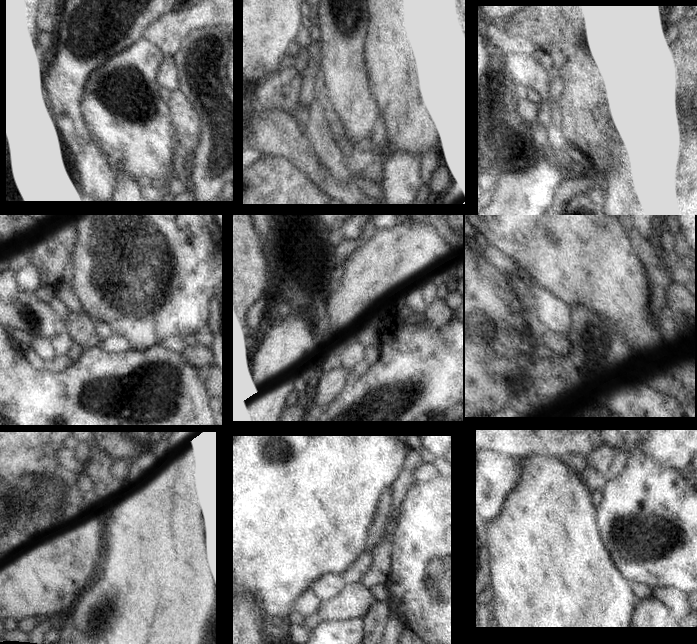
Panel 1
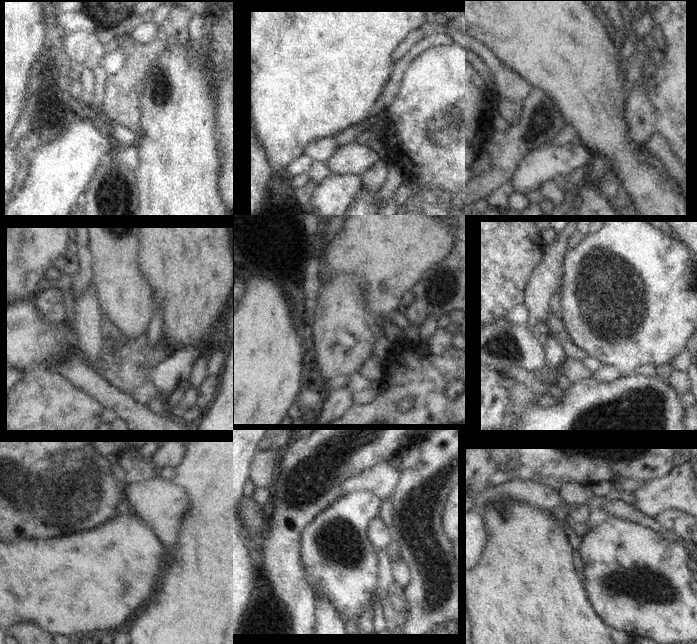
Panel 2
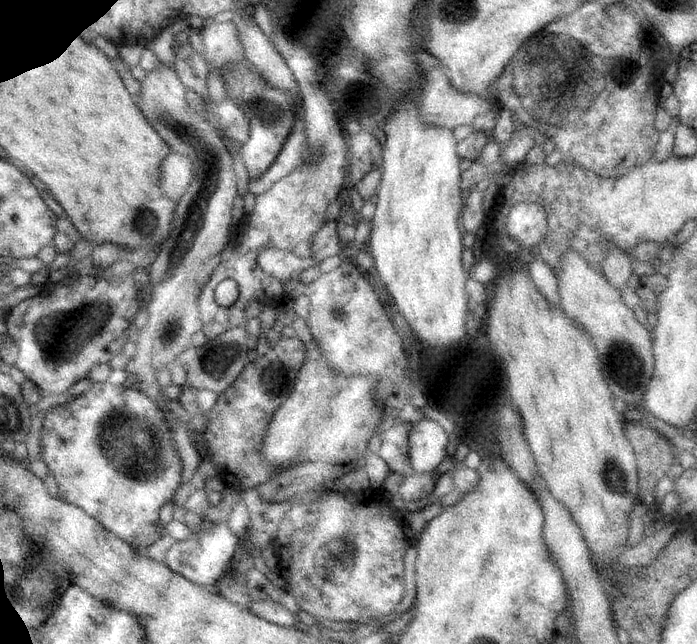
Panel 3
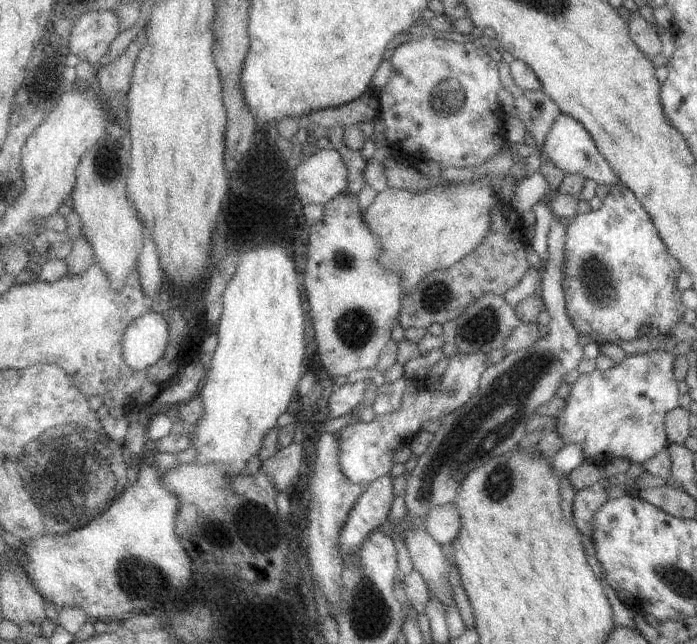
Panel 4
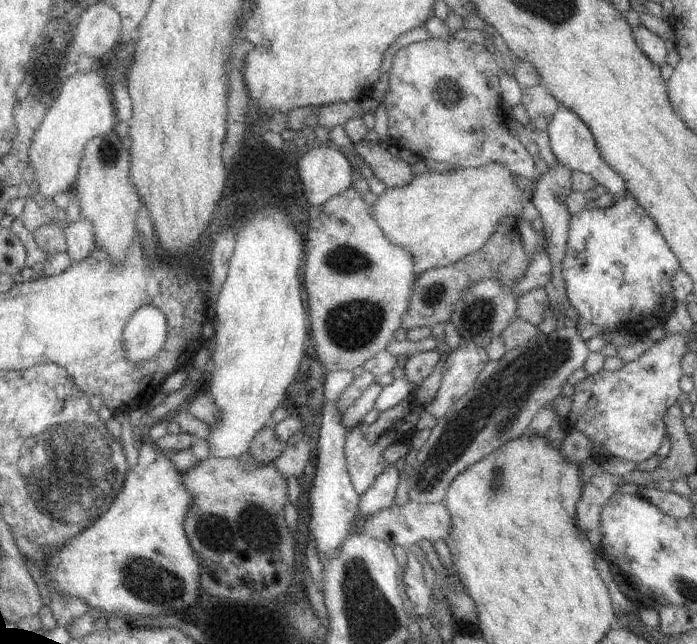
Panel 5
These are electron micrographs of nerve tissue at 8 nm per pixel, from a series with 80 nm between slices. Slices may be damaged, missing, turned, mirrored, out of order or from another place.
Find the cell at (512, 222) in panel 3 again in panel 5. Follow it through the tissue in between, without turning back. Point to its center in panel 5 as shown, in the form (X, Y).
(145, 332)

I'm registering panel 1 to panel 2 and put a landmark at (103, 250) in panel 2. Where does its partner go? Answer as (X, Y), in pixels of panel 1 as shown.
(333, 27)

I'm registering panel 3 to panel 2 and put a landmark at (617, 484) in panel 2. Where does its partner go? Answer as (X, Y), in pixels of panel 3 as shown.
(47, 285)

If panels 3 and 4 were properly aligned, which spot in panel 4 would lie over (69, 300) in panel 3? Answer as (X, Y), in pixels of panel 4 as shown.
(601, 443)

